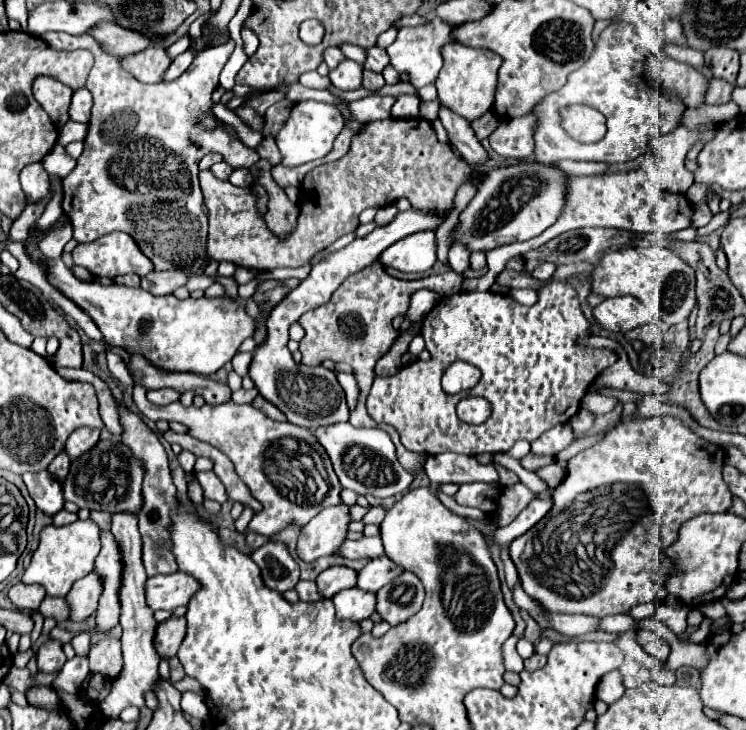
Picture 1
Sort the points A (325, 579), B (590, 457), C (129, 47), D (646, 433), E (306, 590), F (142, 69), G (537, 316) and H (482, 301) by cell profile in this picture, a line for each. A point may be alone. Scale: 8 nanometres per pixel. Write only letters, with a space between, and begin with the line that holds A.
A
B D
C
E
F
G H

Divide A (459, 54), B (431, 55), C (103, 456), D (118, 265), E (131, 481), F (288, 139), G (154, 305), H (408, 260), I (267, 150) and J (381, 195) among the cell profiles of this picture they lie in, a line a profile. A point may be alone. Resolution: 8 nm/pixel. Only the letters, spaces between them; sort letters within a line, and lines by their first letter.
A
B
C E
D
F
G
H
I
J

